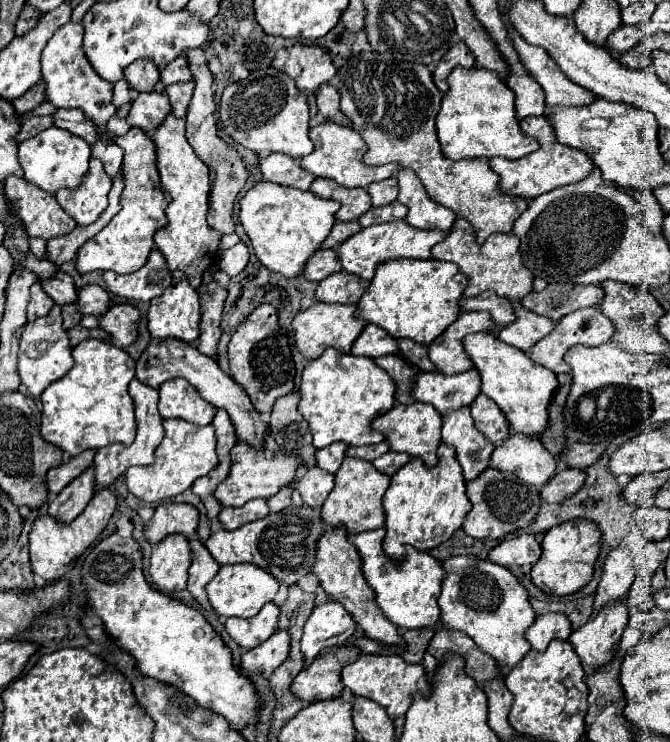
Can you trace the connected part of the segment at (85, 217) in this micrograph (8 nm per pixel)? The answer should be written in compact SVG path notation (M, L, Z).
M91 162L89 172L83 178L81 188L59 190L55 194L59 206L79 224L93 224L107 206L107 194L111 190L111 178L103 172L101 162Z

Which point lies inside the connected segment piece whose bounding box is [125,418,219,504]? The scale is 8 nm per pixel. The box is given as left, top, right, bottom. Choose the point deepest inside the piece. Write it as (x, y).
(187, 452)

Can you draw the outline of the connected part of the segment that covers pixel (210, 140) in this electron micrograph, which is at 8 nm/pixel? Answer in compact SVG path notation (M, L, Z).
M201 48L189 50L187 52L189 58L189 68L193 72L193 80L195 80L195 92L189 104L189 112L187 112L187 140L193 146L193 150L199 154L199 158L203 162L207 162L209 168L215 170L215 180L213 180L213 188L210 194L210 206L207 214L209 226L219 230L221 234L231 234L235 230L235 222L233 222L233 204L237 194L241 192L241 188L245 186L249 172L245 168L243 158L239 156L239 152L235 150L235 146L227 144L223 138L219 138L217 134L217 118L215 118L215 94L213 94L213 76L207 68L207 60L205 60L205 52Z

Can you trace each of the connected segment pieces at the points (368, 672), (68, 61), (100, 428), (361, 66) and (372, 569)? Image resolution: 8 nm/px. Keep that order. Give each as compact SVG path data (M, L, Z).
M361 654L357 662L345 666L341 672L343 684L355 694L355 696L365 696L377 704L381 704L389 718L399 718L405 716L405 712L411 706L413 696L419 692L419 688L427 688L429 696L429 682L425 678L425 670L421 664L407 664L401 656L391 654L391 656L379 656L379 654Z
M67 22L65 26L57 28L51 40L47 42L43 56L41 56L41 74L47 84L47 100L57 108L81 108L97 126L101 134L105 134L107 120L115 114L113 98L113 84L105 82L99 74L95 74L93 66L89 64L83 52L83 24L81 22Z
M85 340L77 348L73 348L75 366L57 382L53 382L43 394L43 414L41 414L41 438L57 448L61 448L67 456L77 456L89 448L99 450L109 444L125 444L129 446L135 440L135 412L133 412L133 398L127 392L129 382L135 376L135 362L123 350L105 340Z
M363 52L363 60L359 56L353 56L353 60L349 60L343 68L339 68L337 88L341 94L343 114L353 122L355 132L359 132L367 144L367 154L365 154L367 164L377 166L377 164L397 162L401 168L413 168L421 184L425 186L427 194L435 198L439 204L445 204L449 210L455 210L459 218L465 218L477 230L479 242L483 242L483 238L489 238L489 234L495 234L495 232L511 232L513 222L527 210L527 200L501 192L499 176L489 168L487 158L455 162L443 156L441 146L437 142L437 130L435 130L441 92L433 84L433 78L427 66L395 62L391 54Z
M385 528L361 532L351 538L361 554L363 574L365 574L369 586L377 594L379 608L395 626L399 626L403 630L435 626L439 622L439 614L441 614L437 598L441 594L441 584L445 580L445 570L443 570L441 562L427 552L415 550L413 546L409 546L409 554L403 562L395 562L385 554L383 538L385 538Z

